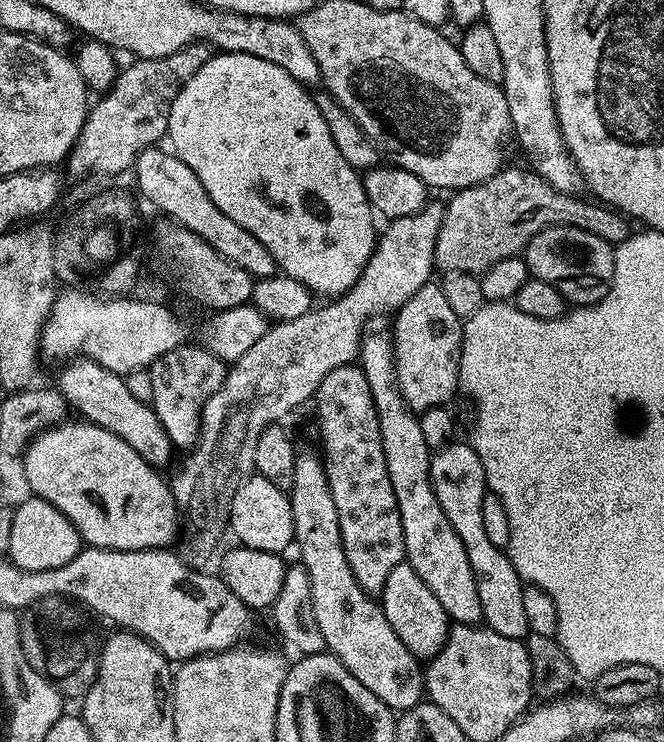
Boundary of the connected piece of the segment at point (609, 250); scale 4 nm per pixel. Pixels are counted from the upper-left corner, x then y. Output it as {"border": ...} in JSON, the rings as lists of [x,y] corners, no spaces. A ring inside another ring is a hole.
{"border":[[[550,224],[524,247],[522,259],[529,273],[542,282],[550,282],[572,306],[597,304],[610,290],[614,278],[616,254],[613,245],[590,234],[590,230],[569,224]]]}

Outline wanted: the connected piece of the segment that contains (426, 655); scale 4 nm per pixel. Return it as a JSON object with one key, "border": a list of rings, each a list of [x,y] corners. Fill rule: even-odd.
{"border":[[[402,563],[390,570],[390,578],[386,578],[384,591],[379,593],[379,603],[386,614],[386,622],[398,634],[402,646],[410,650],[410,654],[421,662],[427,662],[438,653],[444,651],[448,641],[450,621],[446,610],[442,610],[442,602],[434,596],[434,591],[426,586],[422,578],[414,570],[414,566]]]}

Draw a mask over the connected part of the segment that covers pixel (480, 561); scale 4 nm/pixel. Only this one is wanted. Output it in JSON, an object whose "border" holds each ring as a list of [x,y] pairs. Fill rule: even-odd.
{"border":[[[453,442],[433,455],[432,485],[446,518],[461,539],[462,545],[466,546],[466,555],[478,586],[478,597],[482,602],[483,623],[491,631],[506,638],[524,640],[530,632],[523,602],[526,585],[520,579],[518,570],[514,570],[507,551],[490,542],[489,535],[486,534],[485,523],[482,522],[482,502],[488,483],[484,477],[482,462],[478,462],[478,454],[474,454],[471,443]]]}

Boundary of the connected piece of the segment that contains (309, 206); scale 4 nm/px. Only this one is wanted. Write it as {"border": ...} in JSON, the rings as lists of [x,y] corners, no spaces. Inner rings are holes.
{"border":[[[237,52],[212,54],[200,67],[198,74],[194,74],[194,78],[186,82],[178,98],[174,98],[174,106],[170,110],[168,119],[167,139],[172,140],[170,148],[176,157],[186,162],[186,166],[190,166],[194,174],[198,174],[198,182],[206,186],[206,194],[210,194],[214,206],[218,206],[218,210],[222,210],[226,218],[234,218],[234,222],[238,222],[242,230],[250,230],[250,234],[254,234],[254,238],[258,238],[258,242],[262,242],[262,246],[270,250],[270,258],[274,258],[277,269],[283,275],[294,278],[317,297],[335,298],[349,292],[362,274],[366,262],[376,248],[378,227],[376,228],[375,222],[372,221],[374,213],[372,205],[366,198],[361,173],[352,168],[350,162],[342,158],[338,146],[334,146],[334,138],[330,138],[330,126],[326,126],[326,118],[322,118],[313,93],[308,92],[311,91],[295,80],[286,70],[282,70],[282,66],[274,66],[274,62],[266,62],[266,58],[254,58],[254,54],[238,54]]]}

